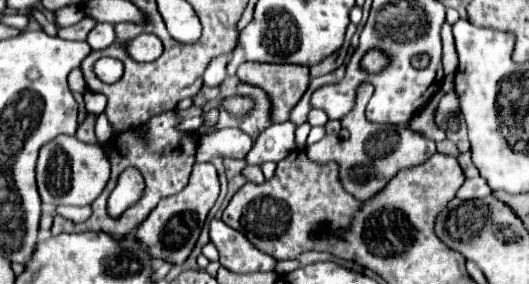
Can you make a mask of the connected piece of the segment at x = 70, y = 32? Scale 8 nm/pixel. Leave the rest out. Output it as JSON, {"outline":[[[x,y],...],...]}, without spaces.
{"outline":[[[83,18],[81,22],[77,22],[77,24],[73,24],[73,26],[67,26],[67,28],[59,28],[59,38],[63,38],[63,40],[85,40],[87,38],[87,34],[89,34],[89,30],[95,26],[97,22],[95,20],[91,20],[91,18]]]}

